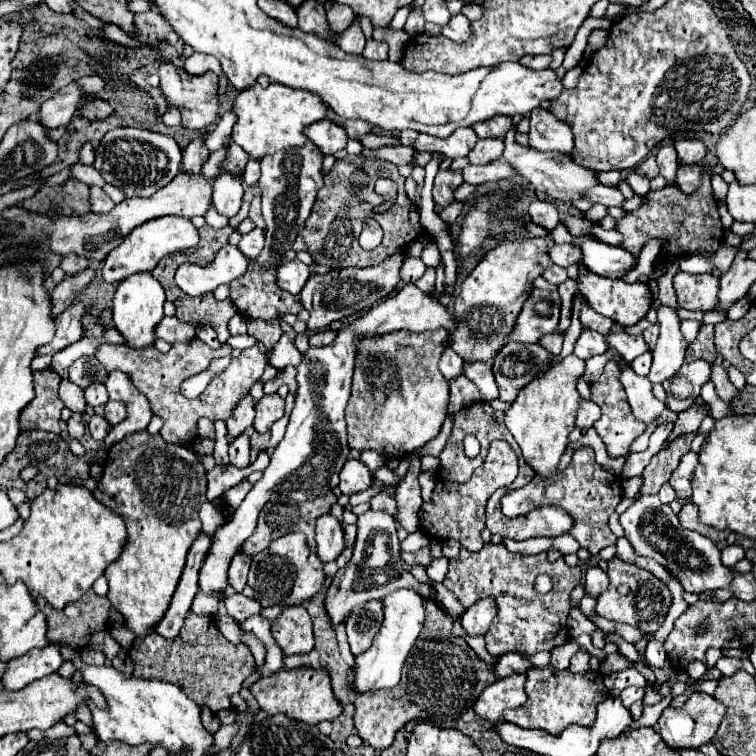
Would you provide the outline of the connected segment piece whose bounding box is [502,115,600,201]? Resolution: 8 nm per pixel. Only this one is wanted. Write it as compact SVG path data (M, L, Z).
M515 115L512 117L514 127L506 133L504 137L504 151L502 151L502 157L512 165L512 169L518 171L520 177L524 177L528 183L532 183L532 187L552 199L560 199L560 201L574 201L574 199L582 199L584 193L592 187L598 187L600 181L596 177L596 171L594 169L588 169L588 167L582 167L578 163L574 163L572 159L568 159L566 155L562 153L542 153L534 147L524 147L520 145L515 139L516 126L523 118L522 115Z

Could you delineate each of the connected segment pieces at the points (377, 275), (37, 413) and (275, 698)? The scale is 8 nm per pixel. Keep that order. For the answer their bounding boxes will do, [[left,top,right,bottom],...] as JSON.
[[302,253,404,331],[20,369,64,433],[250,667,342,725]]

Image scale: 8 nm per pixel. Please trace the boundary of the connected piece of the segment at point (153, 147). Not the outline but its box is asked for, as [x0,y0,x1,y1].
[94,127,182,197]

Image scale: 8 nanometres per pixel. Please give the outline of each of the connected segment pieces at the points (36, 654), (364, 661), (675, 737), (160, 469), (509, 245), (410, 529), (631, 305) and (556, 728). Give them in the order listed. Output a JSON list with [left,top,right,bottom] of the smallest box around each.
[[2,643,64,689],[350,589,424,693],[660,693,726,749],[94,431,206,637],[450,237,554,363],[395,453,423,533],[558,263,652,333],[504,667,608,735]]

